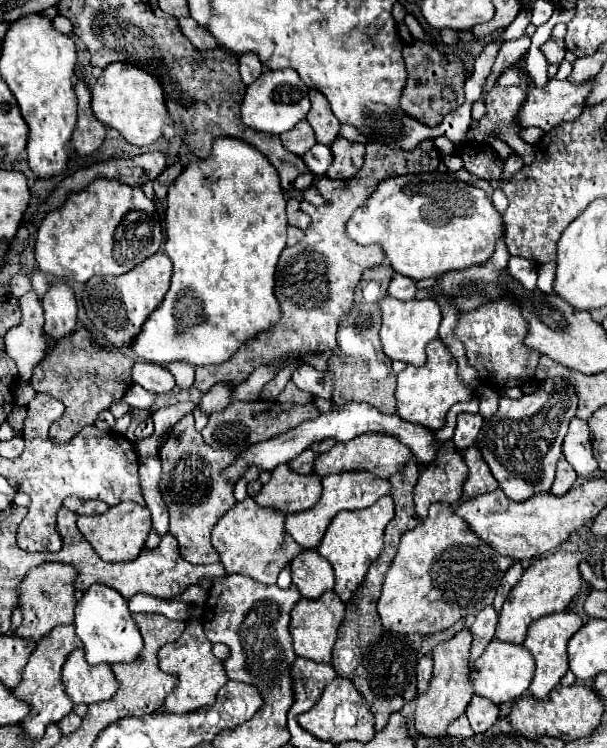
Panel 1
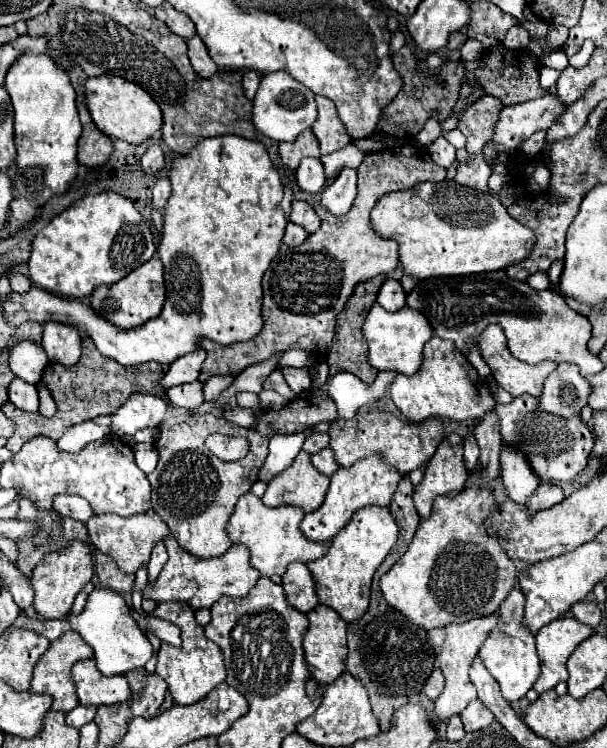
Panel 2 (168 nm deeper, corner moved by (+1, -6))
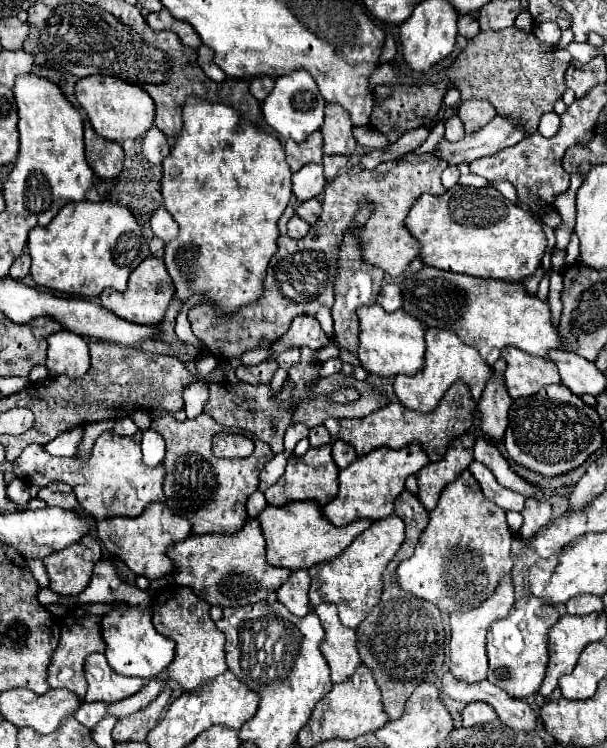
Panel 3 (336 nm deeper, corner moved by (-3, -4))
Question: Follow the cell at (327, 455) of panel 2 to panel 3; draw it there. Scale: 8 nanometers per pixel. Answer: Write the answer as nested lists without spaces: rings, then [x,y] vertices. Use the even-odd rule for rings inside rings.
[[[334,440],[332,442],[332,458],[334,458],[336,466],[342,470],[356,460],[356,454],[354,454],[354,448],[350,444],[346,444],[342,440]]]

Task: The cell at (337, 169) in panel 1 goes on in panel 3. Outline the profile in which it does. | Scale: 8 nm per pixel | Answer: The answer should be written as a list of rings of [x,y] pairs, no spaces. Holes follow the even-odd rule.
[[[324,156],[322,166],[324,166],[326,180],[332,180],[336,174],[340,174],[348,166],[348,160],[350,158],[346,158],[346,156]]]

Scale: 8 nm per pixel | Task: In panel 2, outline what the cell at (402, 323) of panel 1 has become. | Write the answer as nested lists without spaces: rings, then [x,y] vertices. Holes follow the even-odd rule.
[[[374,304],[366,314],[362,332],[368,342],[368,362],[376,370],[394,370],[406,376],[412,376],[414,372],[418,372],[422,364],[422,348],[432,336],[430,324],[426,324],[426,318],[420,312],[414,312],[412,308],[404,306],[398,312],[390,314],[380,304]]]

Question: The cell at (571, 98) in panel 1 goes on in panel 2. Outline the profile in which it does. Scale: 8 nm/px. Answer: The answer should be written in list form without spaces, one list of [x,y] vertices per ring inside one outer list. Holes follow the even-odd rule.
[[[546,94],[522,104],[506,106],[494,126],[492,144],[498,152],[516,150],[524,140],[528,140],[538,130],[548,130],[554,120],[566,110],[556,96]]]

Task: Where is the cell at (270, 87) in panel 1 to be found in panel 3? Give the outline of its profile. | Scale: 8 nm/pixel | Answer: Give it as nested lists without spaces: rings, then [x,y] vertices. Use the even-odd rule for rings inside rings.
[[[294,70],[286,76],[278,76],[274,80],[272,92],[262,102],[262,114],[268,126],[272,126],[280,136],[292,138],[294,142],[304,142],[314,130],[318,130],[324,122],[324,98],[318,92],[314,78],[306,70]]]

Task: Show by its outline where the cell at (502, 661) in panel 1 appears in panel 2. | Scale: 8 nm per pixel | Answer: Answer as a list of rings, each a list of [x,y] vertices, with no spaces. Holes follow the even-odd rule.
[[[514,588],[502,602],[502,606],[498,608],[498,616],[500,622],[484,640],[478,656],[482,658],[482,664],[492,674],[492,678],[500,684],[502,696],[508,702],[516,702],[526,696],[526,692],[534,686],[534,682],[540,676],[536,640],[534,634],[524,626],[524,594],[518,588]]]

